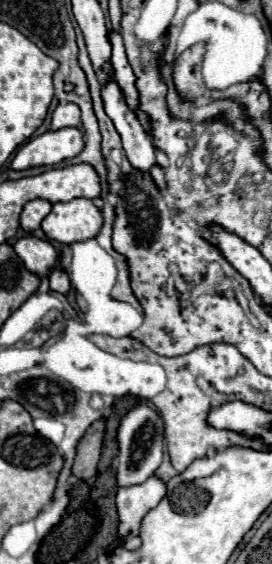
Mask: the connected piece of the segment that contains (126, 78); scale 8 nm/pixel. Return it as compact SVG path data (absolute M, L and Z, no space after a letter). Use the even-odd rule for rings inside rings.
M110 31L108 33L108 41L112 45L112 67L114 67L114 77L118 81L118 85L122 87L124 95L126 95L126 101L128 105L136 111L138 107L138 91L134 87L134 73L128 65L128 59L126 59L126 53L124 53L124 45L122 45L122 37L118 31Z

